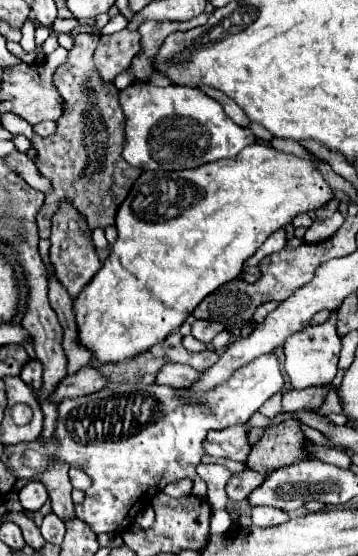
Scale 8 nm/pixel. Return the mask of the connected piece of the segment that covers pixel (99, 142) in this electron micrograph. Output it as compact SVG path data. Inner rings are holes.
M80 32L74 36L74 46L54 76L54 86L64 102L64 112L56 120L56 132L46 138L32 138L32 148L38 154L34 164L38 172L52 182L44 204L36 214L40 238L50 238L52 216L58 212L62 200L70 202L80 210L80 214L84 214L90 230L112 226L116 210L142 174L142 170L132 168L120 156L124 146L124 114L118 104L118 88L104 82L94 66L92 54L98 38L100 34L92 32Z

